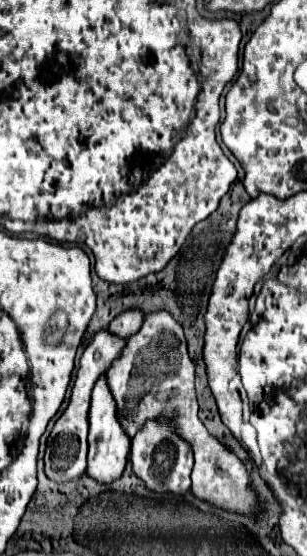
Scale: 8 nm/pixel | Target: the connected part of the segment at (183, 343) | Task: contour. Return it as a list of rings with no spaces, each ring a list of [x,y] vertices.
[[[153,312],[143,318],[141,328],[127,338],[121,356],[113,362],[107,372],[109,388],[117,402],[117,416],[125,432],[133,438],[137,428],[149,418],[157,418],[163,412],[175,412],[173,426],[177,434],[183,436],[193,446],[195,466],[193,466],[193,486],[191,492],[219,508],[253,514],[257,506],[255,492],[249,486],[249,474],[243,462],[231,454],[223,444],[219,444],[197,418],[197,398],[195,398],[195,364],[187,352],[187,340],[181,324],[167,312]]]

